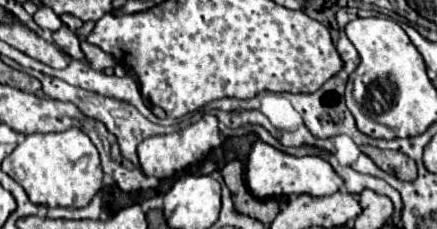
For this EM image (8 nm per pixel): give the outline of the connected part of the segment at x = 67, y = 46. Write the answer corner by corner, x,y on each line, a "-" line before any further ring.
63,26
63,28
57,30
57,32
53,32
53,40
55,40
55,44
57,44
67,56
71,56
73,60
87,62
83,50
81,50
81,42
79,42
79,38
77,38
67,26

